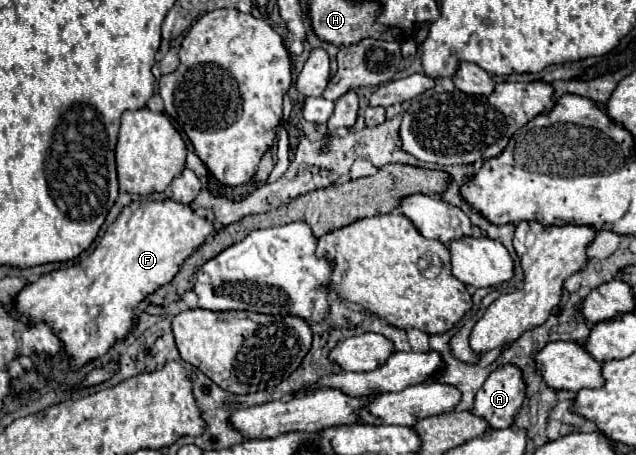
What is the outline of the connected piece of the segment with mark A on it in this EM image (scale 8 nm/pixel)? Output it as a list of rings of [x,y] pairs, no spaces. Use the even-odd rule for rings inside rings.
[[[505,364],[495,368],[475,396],[473,414],[485,418],[491,428],[509,428],[527,396],[521,368]]]

